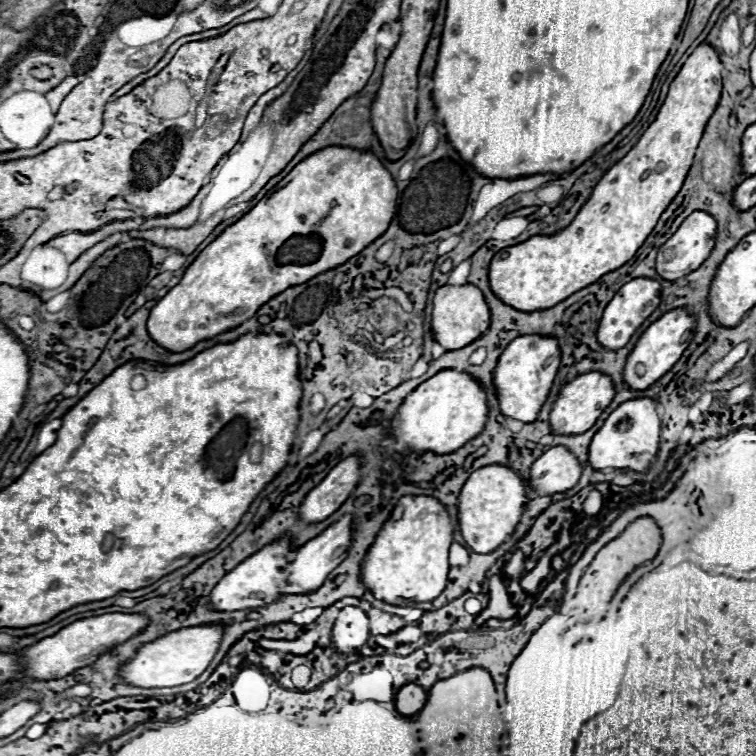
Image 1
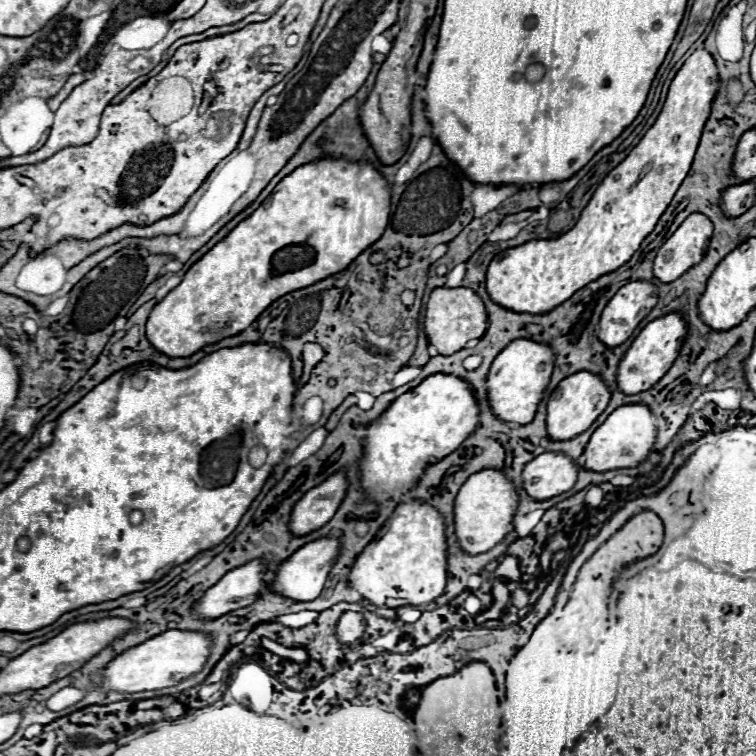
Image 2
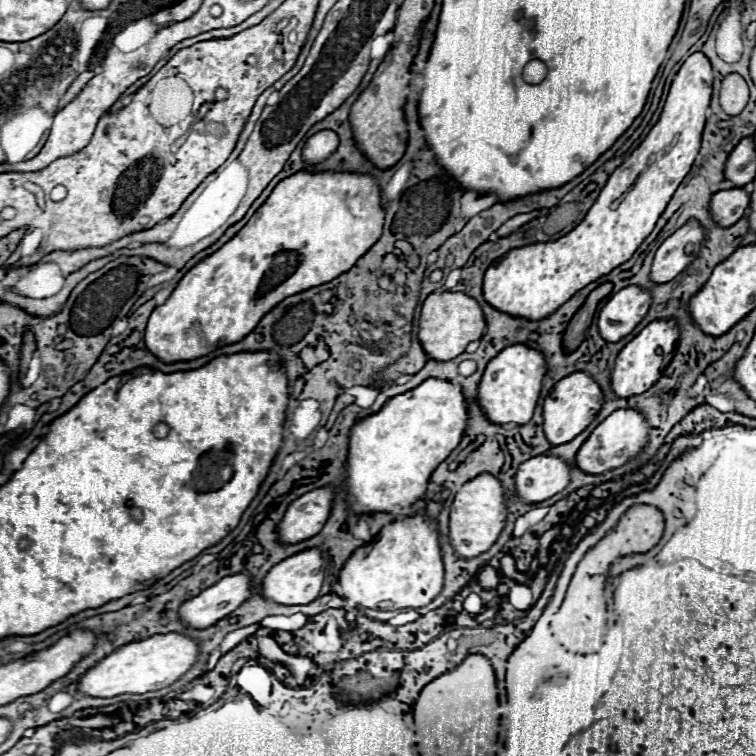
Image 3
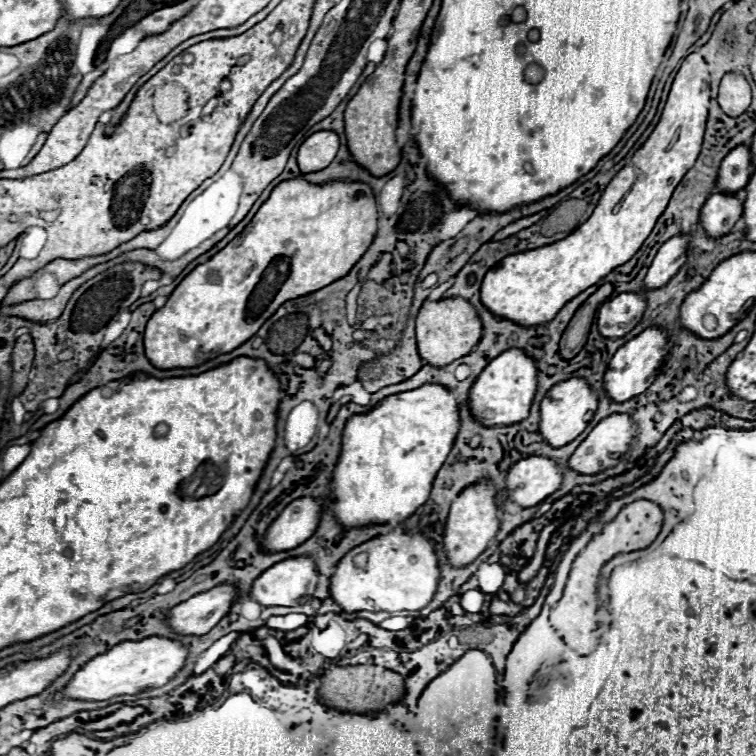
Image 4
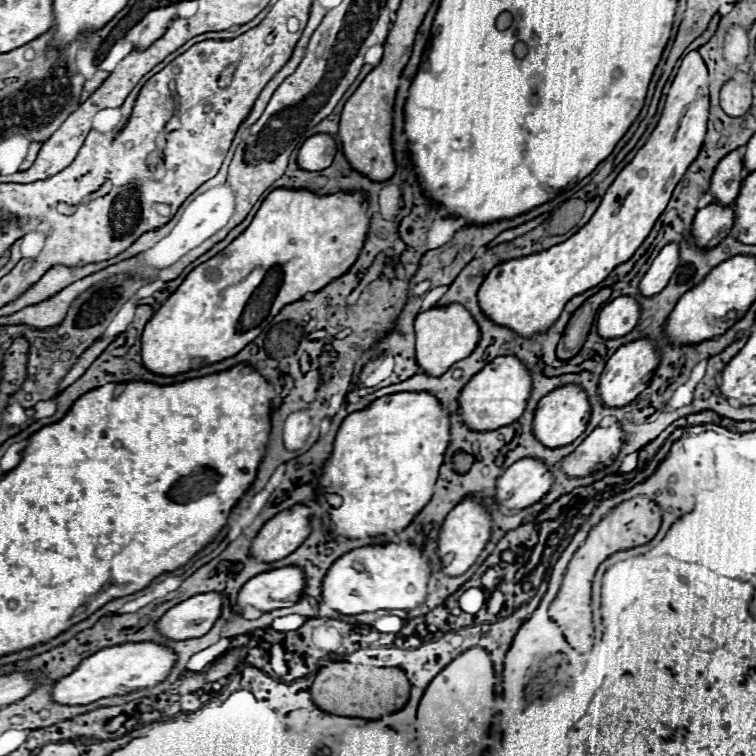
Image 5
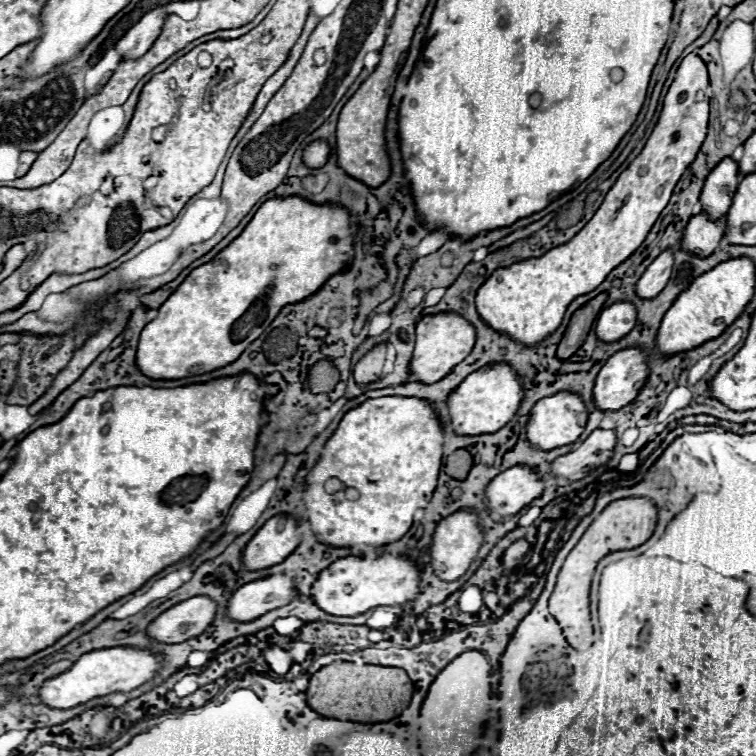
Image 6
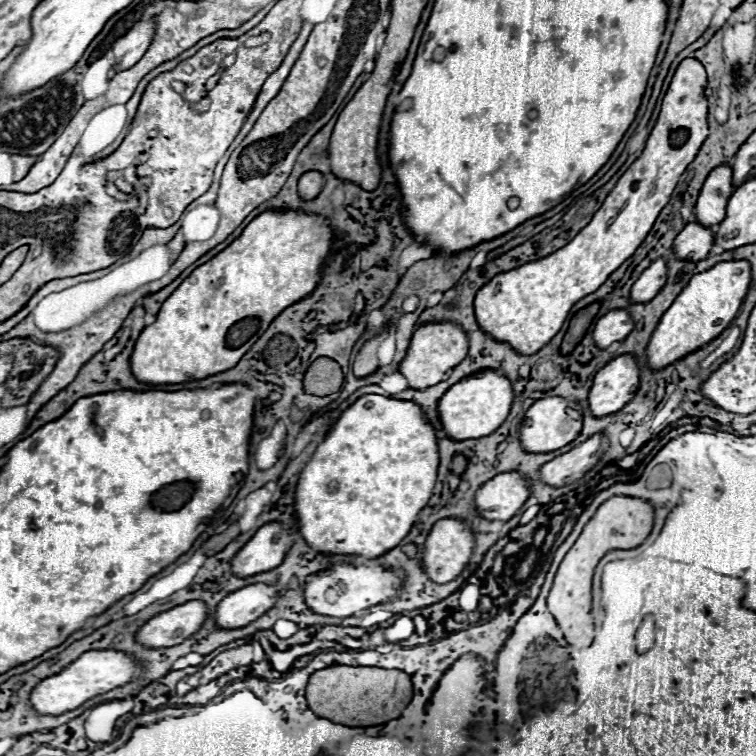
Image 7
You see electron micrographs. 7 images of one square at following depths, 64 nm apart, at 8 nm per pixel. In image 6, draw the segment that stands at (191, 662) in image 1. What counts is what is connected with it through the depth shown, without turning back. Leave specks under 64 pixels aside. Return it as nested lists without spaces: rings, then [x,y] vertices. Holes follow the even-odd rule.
[[[116,646],[116,648],[102,648],[84,654],[70,670],[50,678],[42,686],[42,700],[52,708],[74,708],[86,704],[88,700],[112,694],[112,692],[130,692],[146,682],[150,682],[162,668],[162,656],[154,654],[152,650],[140,650],[132,646]]]

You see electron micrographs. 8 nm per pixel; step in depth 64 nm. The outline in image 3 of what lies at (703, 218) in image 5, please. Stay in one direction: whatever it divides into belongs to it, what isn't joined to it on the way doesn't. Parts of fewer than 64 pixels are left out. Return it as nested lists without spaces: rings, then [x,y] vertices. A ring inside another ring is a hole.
[[[740,186],[740,188],[716,192],[710,202],[714,222],[718,222],[720,226],[732,226],[732,222],[738,222],[750,206],[750,190],[748,188],[750,186]]]

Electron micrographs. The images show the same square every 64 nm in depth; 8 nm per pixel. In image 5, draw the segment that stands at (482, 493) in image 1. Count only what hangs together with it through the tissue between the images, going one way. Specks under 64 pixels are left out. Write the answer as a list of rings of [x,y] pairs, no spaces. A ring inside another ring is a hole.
[[[466,496],[462,502],[458,502],[446,516],[442,530],[440,530],[440,540],[438,540],[438,556],[440,556],[440,568],[448,576],[458,576],[468,570],[484,546],[488,544],[492,534],[492,516],[484,502],[476,496]]]

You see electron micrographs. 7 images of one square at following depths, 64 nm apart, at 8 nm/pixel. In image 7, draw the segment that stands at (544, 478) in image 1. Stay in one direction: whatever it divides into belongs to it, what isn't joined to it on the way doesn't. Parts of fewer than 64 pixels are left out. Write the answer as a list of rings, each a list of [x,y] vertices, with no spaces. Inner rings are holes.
[[[516,470],[498,474],[476,492],[476,508],[486,520],[510,520],[530,498],[530,482]]]

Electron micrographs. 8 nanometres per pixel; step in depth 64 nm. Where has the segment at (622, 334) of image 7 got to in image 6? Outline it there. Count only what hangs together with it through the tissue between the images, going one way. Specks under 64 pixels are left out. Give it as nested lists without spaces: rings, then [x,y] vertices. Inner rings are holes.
[[[614,302],[604,308],[596,322],[596,336],[604,342],[624,338],[636,324],[636,308],[632,302]]]

